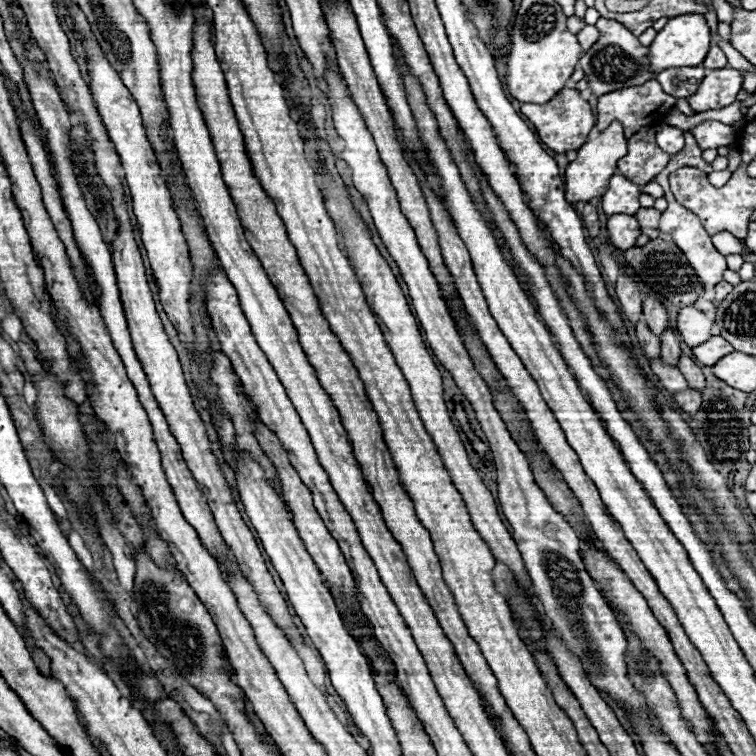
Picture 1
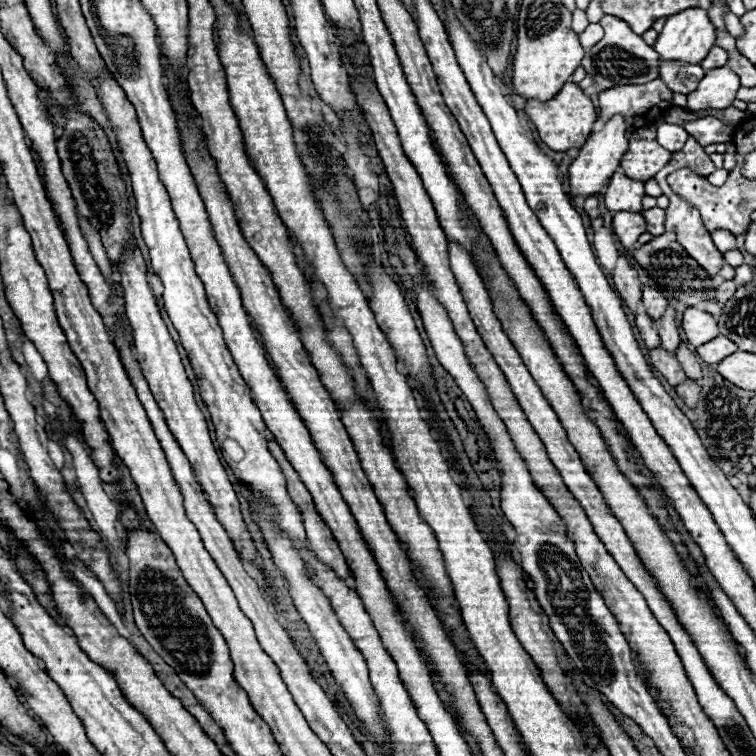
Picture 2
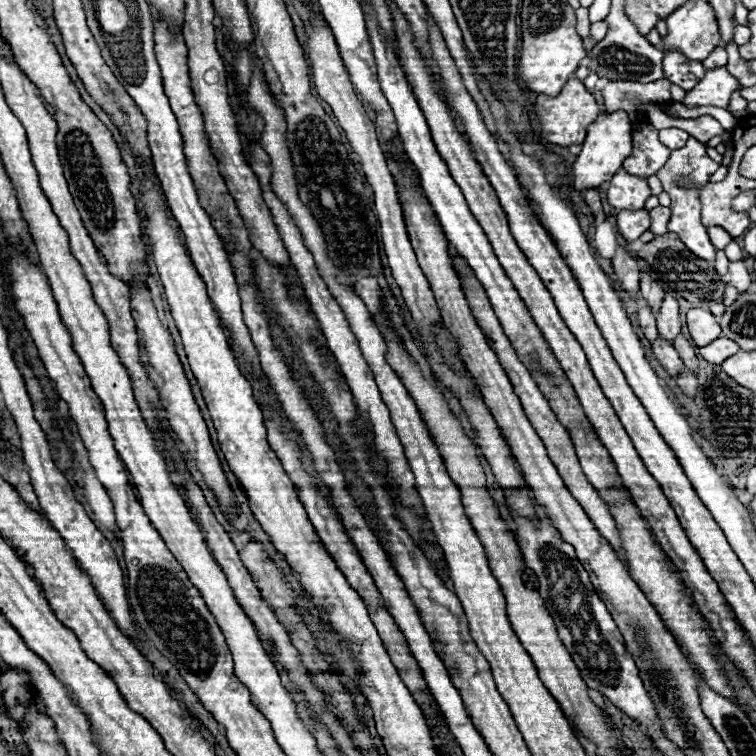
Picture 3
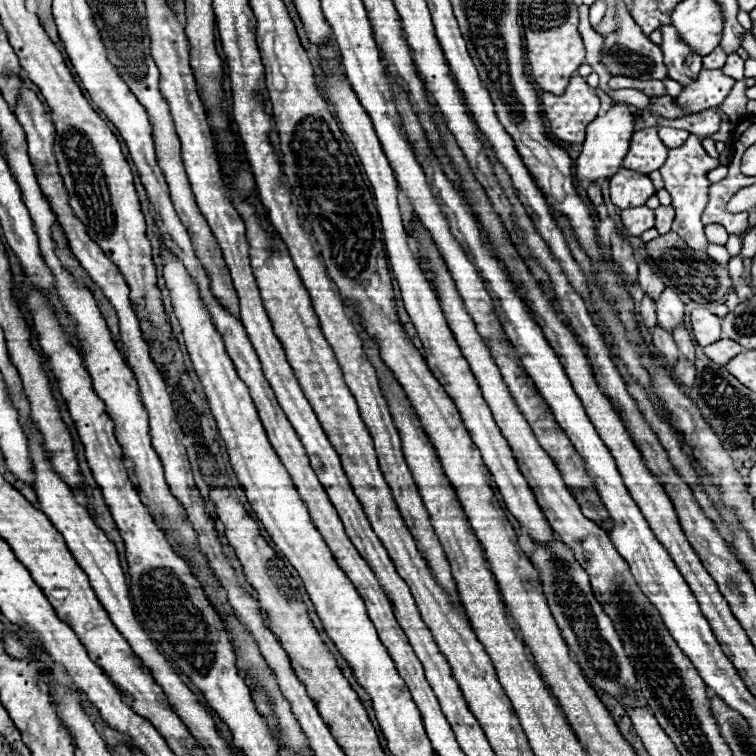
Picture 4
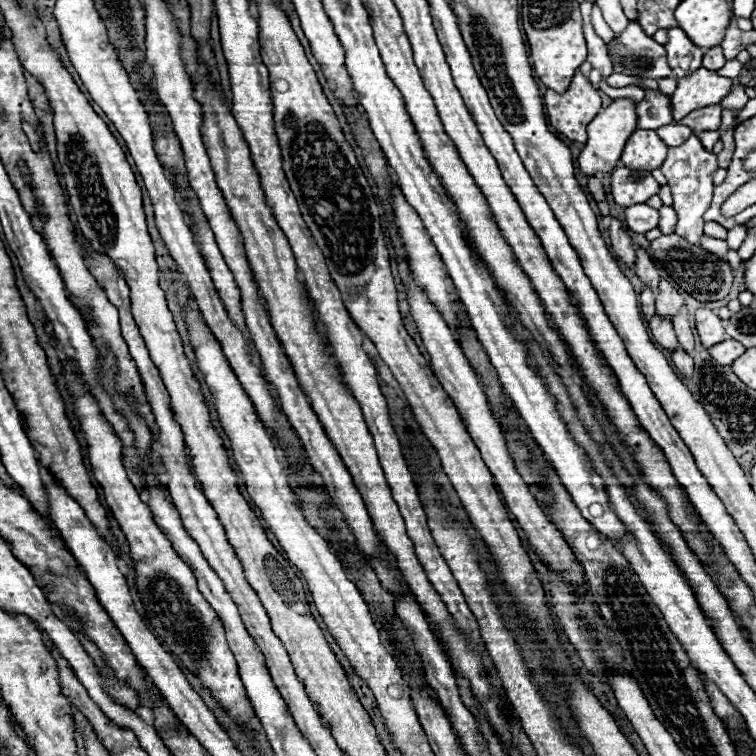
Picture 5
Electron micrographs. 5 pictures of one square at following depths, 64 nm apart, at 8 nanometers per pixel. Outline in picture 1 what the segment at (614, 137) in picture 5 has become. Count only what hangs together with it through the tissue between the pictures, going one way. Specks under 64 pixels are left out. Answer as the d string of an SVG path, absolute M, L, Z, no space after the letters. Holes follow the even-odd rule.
M612 122L598 138L588 140L580 150L578 158L568 164L566 168L566 200L570 206L576 202L590 202L608 190L608 182L616 172L616 162L626 154L626 138L622 132L620 122Z

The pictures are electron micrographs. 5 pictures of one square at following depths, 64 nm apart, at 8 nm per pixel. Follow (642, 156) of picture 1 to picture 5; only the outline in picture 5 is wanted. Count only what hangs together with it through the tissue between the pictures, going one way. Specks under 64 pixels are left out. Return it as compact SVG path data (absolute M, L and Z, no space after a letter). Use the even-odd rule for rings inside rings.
M636 130L622 152L622 164L632 170L656 170L666 160L668 146L654 130Z

